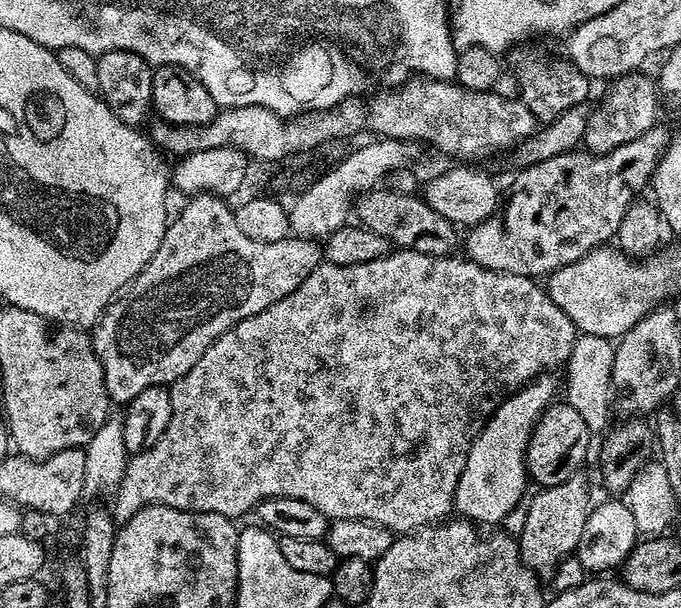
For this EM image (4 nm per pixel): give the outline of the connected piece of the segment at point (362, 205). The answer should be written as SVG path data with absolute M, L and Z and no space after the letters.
M377 186L357 195L354 200L354 210L355 206L354 220L357 225L373 232L375 236L388 240L392 246L397 246L399 249L444 258L455 244L457 247L457 225L442 218L438 210L430 210L428 204L417 195L396 193L388 187Z

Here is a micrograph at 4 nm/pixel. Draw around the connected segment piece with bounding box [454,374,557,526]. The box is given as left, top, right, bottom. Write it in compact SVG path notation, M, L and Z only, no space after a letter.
M545 374L509 395L489 415L488 423L472 443L466 466L462 470L462 478L456 487L454 508L463 519L473 525L496 524L511 514L512 507L520 499L525 499L524 487L530 484L526 457L528 444L532 441L532 431L536 429L536 421L548 405L557 399L556 384L552 378Z

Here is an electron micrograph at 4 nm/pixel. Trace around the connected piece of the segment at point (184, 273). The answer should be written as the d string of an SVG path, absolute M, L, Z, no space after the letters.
M202 192L193 195L189 200L192 201L181 210L180 217L178 217L177 220L175 217L175 219L169 223L168 229L164 232L162 242L154 254L154 258L150 258L148 265L138 273L127 291L117 295L115 299L109 303L108 307L104 309L104 315L96 321L94 327L91 329L92 345L98 354L98 358L102 362L108 399L113 405L120 404L120 406L126 406L134 398L138 398L138 394L142 394L142 390L146 390L150 386L158 386L159 384L168 386L179 380L180 377L190 371L194 366L194 362L198 362L198 358L202 358L204 351L206 351L218 337L226 334L238 322L242 322L246 318L250 318L270 306L274 306L274 302L278 302L282 298L289 296L291 292L293 292L313 270L320 267L322 263L322 248L315 239L285 238L278 242L258 242L254 238L242 234L242 230L238 230L235 211L233 211L231 207L228 209L227 206L224 205L227 203L225 203L219 195L213 194L212 192Z

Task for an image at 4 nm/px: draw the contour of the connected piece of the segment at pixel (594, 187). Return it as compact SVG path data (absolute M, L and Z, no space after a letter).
M649 134L639 136L634 142L626 142L609 152L597 154L587 150L573 150L554 158L546 158L546 162L538 162L529 168L521 167L512 184L512 193L509 196L507 193L502 214L467 229L468 237L465 240L463 237L462 240L462 248L464 244L464 252L468 255L465 257L479 268L533 278L547 277L562 266L576 262L587 252L607 245L615 237L628 207L637 199L638 194L643 193L640 192L643 188L645 191L649 187L661 151L661 138Z

